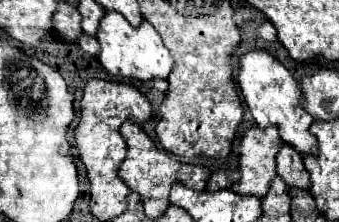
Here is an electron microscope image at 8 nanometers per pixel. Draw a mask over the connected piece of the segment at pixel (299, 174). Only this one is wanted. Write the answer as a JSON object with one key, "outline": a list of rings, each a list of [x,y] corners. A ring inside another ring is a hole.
{"outline":[[[282,144],[278,158],[276,158],[278,174],[282,176],[286,188],[300,188],[300,190],[310,190],[310,178],[306,174],[306,168],[302,164],[300,154],[292,150],[292,146]]]}

